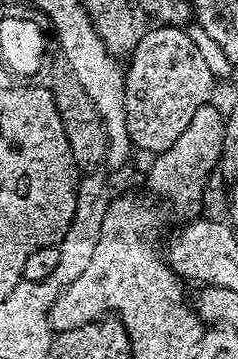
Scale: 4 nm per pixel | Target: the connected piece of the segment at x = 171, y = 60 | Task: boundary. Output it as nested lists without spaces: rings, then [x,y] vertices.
[[[159,23],[148,33],[139,33],[135,47],[129,54],[131,66],[123,74],[125,111],[129,139],[136,150],[144,149],[150,155],[163,153],[181,133],[193,123],[193,115],[212,100],[215,73],[199,45],[173,23]]]

